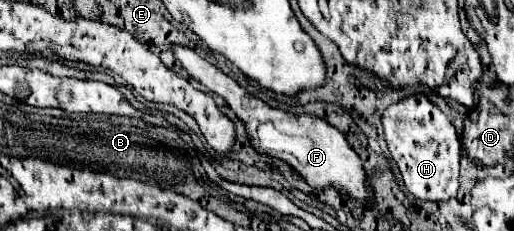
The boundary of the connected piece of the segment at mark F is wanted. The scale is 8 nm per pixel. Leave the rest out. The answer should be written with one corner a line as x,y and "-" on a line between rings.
173,44
171,48
175,54
175,60
189,72
189,76
199,80
211,92
219,94
229,104
229,108
247,124
251,144
257,152
269,154
273,158
287,162
315,188
335,186
343,194
349,194
351,198
371,200
371,188
367,184
367,176
361,166
361,160
353,152
353,148
347,144
345,136
339,130
335,130
335,126
331,126
329,122
325,122
323,118
313,116
313,114
297,116
297,114
291,114
291,112
285,112
279,108
271,108
257,96
245,92
235,80
231,80
219,68
215,68
207,60
199,58
191,48
179,46
179,44

